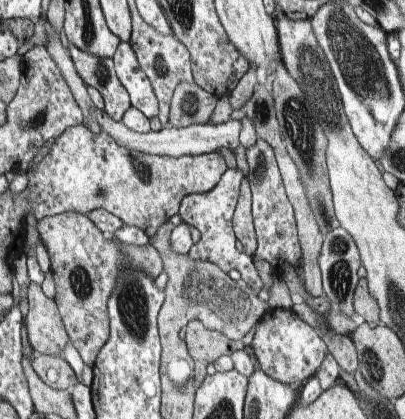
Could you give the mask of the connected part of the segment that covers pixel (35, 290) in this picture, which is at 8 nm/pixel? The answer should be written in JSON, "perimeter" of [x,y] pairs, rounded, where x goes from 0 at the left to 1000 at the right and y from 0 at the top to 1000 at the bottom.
{"perimeter":[[[77,673],[62,723],[69,823],[79,838],[156,854],[173,811],[136,714],[119,711],[101,680]]]}

